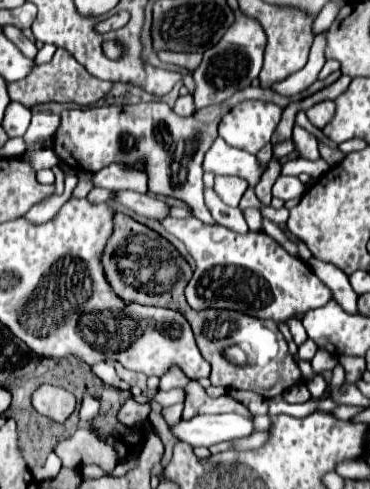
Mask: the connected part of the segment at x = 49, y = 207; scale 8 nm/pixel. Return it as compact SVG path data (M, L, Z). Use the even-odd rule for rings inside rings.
M63 162L60 163L60 168L65 175L65 190L63 194L47 197L45 201L39 201L39 205L33 205L25 216L29 221L41 224L51 220L57 214L57 211L61 209L61 205L67 199L70 199L74 188L78 184L78 177L75 175L70 176L70 167Z

